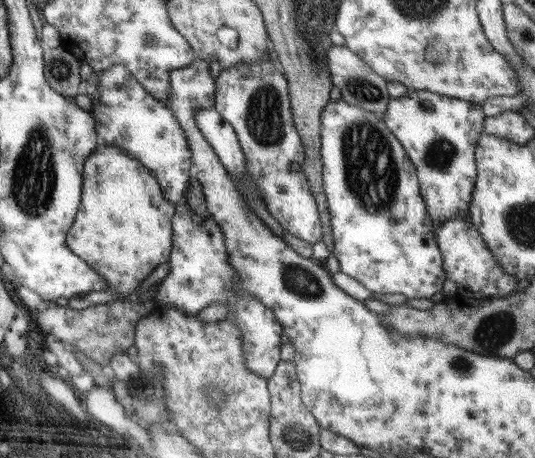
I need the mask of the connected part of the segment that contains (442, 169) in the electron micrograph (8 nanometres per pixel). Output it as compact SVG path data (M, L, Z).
M408 90L398 98L389 98L382 119L415 163L420 190L434 224L452 219L470 221L471 196L478 180L478 140L486 123L480 105L426 90Z

